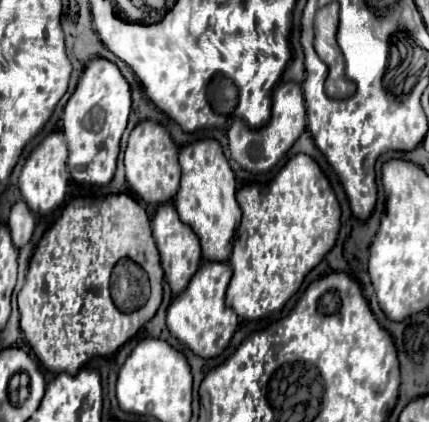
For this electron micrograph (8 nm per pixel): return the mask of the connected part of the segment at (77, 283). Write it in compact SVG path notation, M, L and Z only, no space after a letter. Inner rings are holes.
M109 194L103 198L75 198L63 208L57 222L45 232L31 258L25 286L17 296L21 312L21 332L25 336L25 342L31 346L35 356L49 372L75 374L79 372L79 368L85 366L89 358L115 354L127 340L131 340L141 330L141 326L155 316L161 304L161 296L163 268L159 264L159 252L151 236L151 224L145 208L129 194ZM121 258L129 258L131 262L145 268L151 284L147 304L133 314L119 312L109 296L109 276L113 266Z

